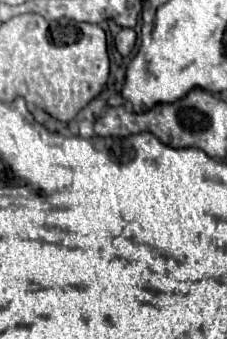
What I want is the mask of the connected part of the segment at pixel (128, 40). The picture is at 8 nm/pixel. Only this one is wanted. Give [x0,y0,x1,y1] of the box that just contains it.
[115,28,135,56]

